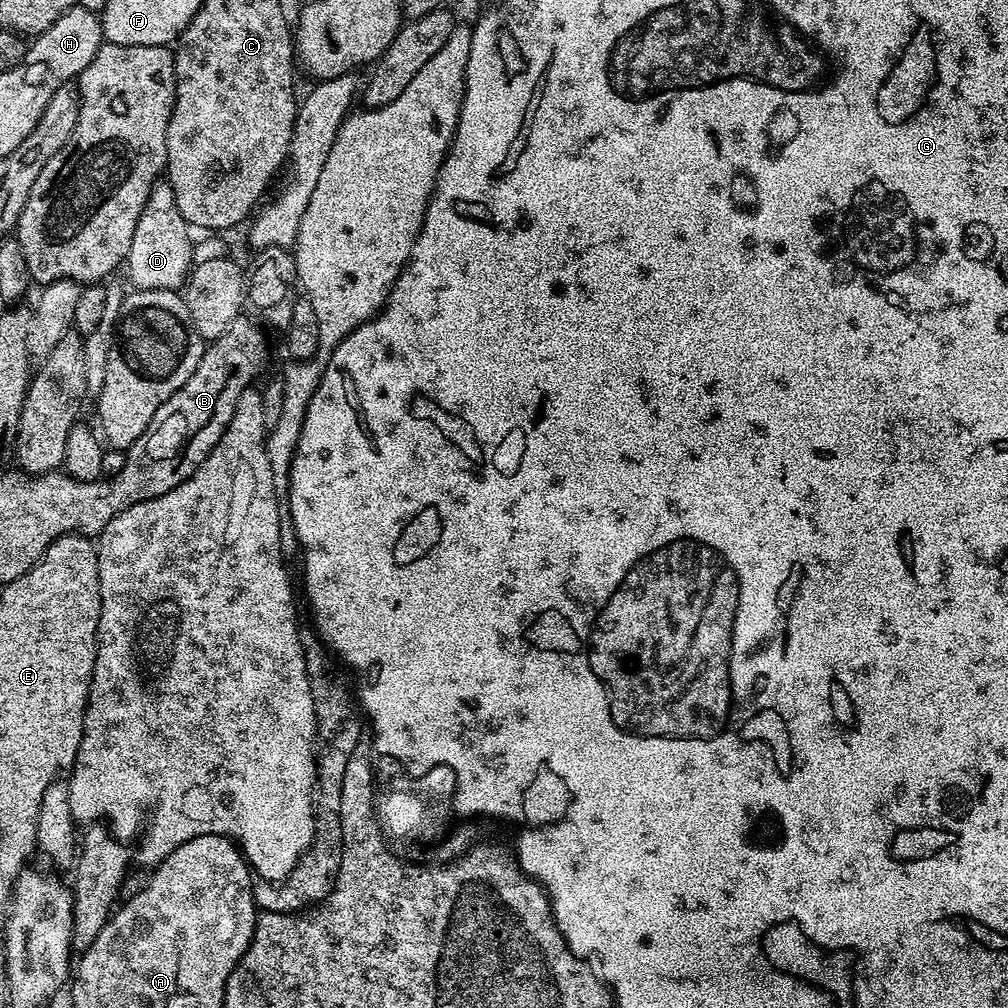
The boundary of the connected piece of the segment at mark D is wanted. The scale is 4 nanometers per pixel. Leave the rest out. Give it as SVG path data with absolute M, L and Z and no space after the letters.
M166 182L152 185L152 193L142 206L142 214L138 218L138 226L134 226L134 242L130 242L126 269L132 279L131 287L136 290L176 290L187 281L190 269L193 267L192 240L188 237L190 225L182 218L178 210L178 202L174 202L174 190Z

